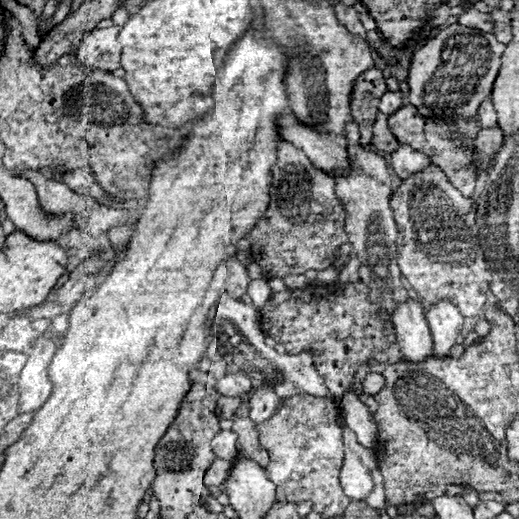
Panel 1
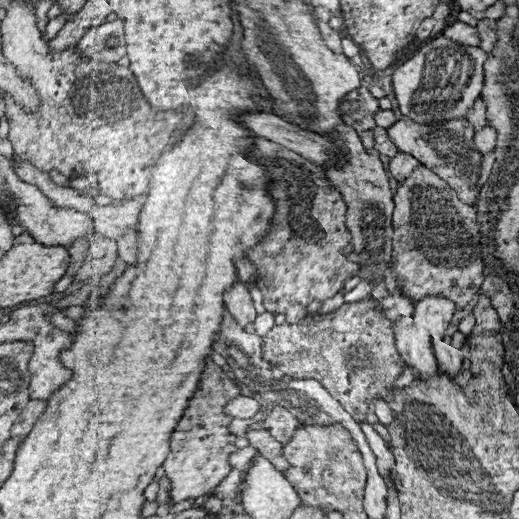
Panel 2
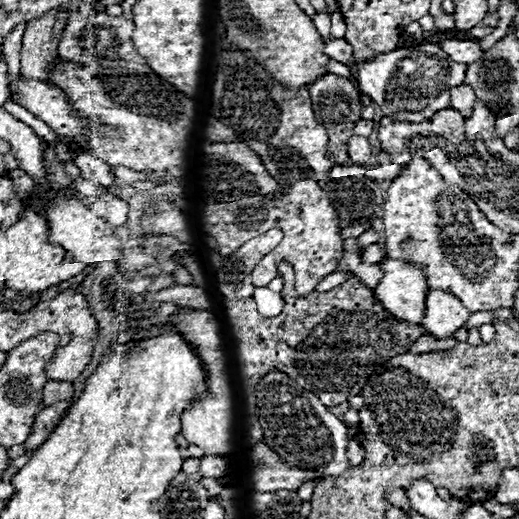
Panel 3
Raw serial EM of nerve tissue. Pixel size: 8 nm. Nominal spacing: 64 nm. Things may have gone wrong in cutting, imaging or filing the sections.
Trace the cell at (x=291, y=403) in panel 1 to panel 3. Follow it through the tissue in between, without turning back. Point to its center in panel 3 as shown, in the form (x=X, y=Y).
(x=274, y=476)

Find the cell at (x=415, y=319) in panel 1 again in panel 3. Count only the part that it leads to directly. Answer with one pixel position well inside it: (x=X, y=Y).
(x=401, y=289)

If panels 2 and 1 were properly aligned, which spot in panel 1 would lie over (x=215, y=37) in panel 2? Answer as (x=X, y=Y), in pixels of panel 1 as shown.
(x=237, y=32)

